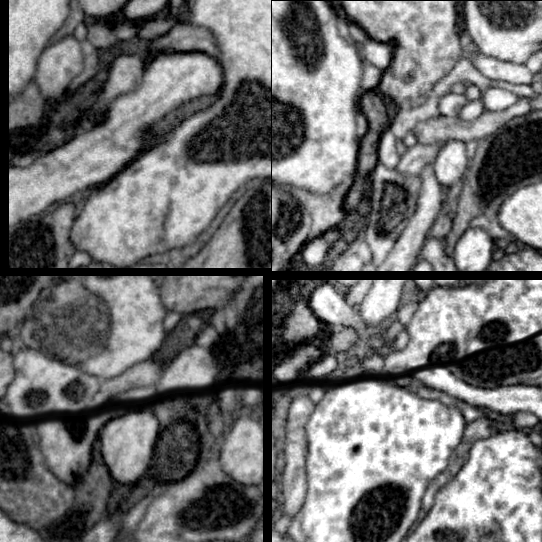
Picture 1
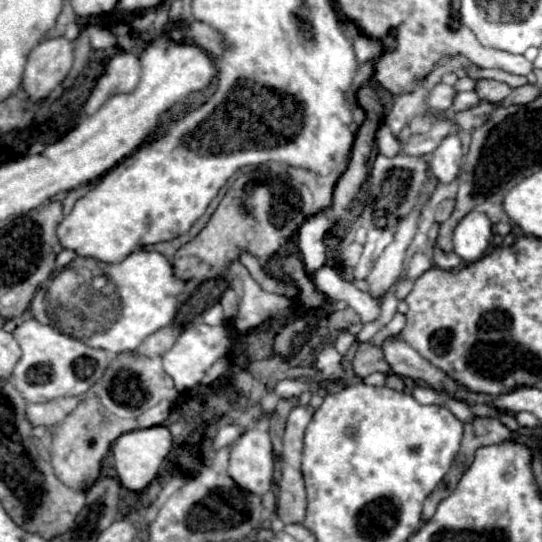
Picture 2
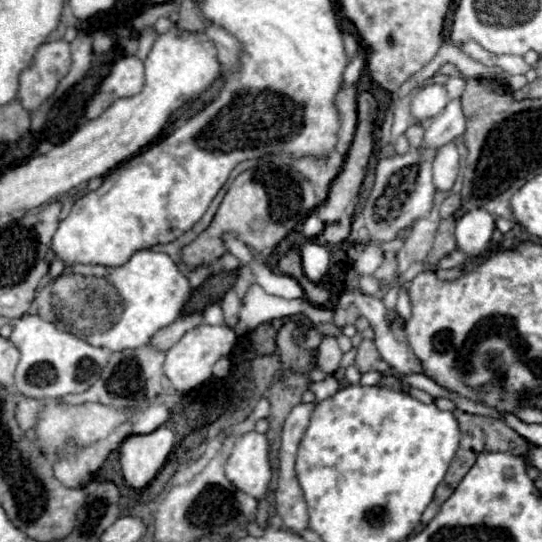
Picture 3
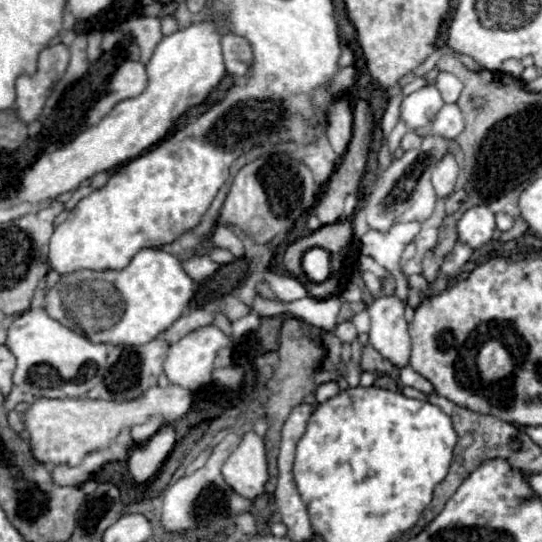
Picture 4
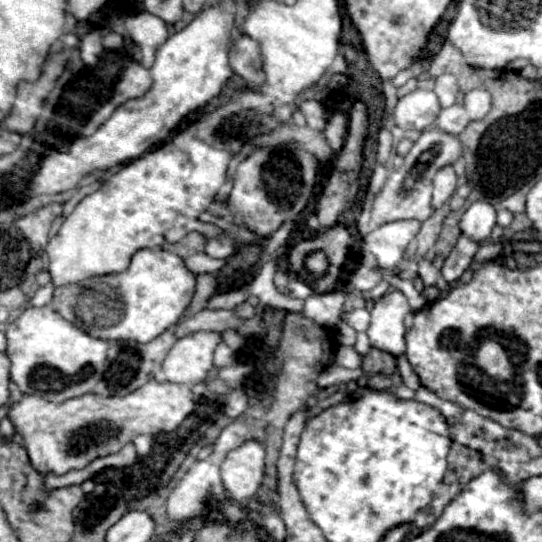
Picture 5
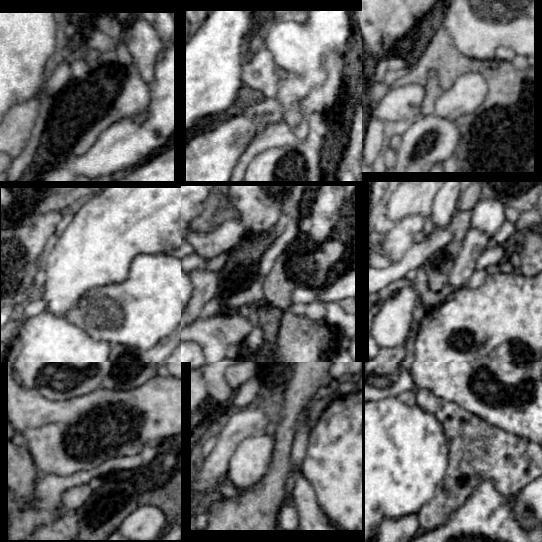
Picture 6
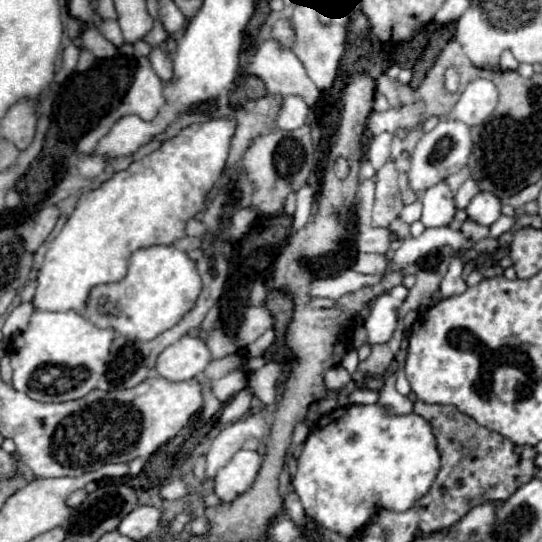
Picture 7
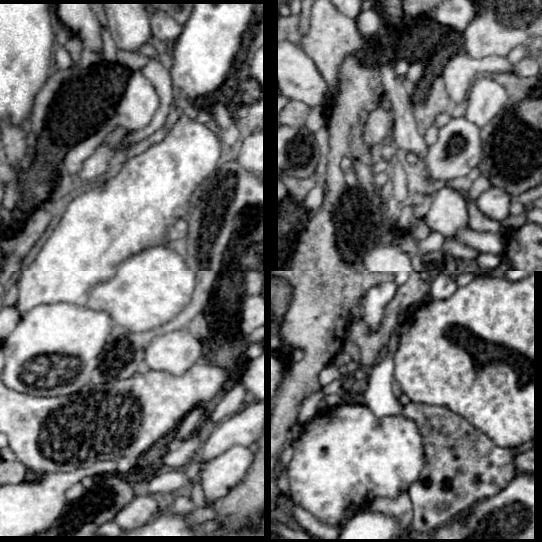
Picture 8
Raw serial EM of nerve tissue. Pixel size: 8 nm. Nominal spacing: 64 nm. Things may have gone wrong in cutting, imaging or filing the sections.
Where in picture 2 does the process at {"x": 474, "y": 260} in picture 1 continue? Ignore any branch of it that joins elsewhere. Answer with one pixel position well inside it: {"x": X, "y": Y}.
{"x": 471, "y": 240}

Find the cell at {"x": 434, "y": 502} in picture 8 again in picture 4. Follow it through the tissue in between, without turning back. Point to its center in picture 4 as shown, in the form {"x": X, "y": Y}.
{"x": 481, "y": 437}

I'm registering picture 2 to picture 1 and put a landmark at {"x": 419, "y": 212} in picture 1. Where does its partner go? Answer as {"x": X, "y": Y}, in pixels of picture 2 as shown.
{"x": 417, "y": 198}

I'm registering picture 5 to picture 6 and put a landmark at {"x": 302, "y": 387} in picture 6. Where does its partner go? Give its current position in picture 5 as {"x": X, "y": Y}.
{"x": 292, "y": 399}

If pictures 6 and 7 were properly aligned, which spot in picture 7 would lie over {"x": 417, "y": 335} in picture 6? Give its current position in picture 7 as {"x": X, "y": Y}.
{"x": 410, "y": 334}

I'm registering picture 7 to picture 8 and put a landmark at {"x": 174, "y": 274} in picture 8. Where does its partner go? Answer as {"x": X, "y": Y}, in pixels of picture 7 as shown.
{"x": 181, "y": 281}

